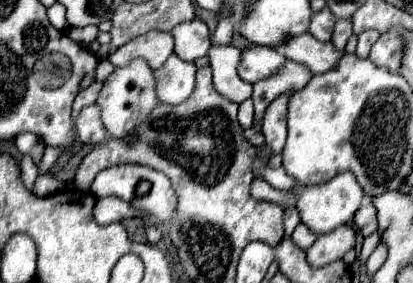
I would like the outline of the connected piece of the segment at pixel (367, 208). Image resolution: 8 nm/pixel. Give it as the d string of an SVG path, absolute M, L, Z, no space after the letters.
M366 200L366 202L360 206L360 210L356 212L354 224L360 228L360 232L362 232L364 236L370 236L370 234L376 232L376 208L374 208L374 204L372 204L370 200Z

